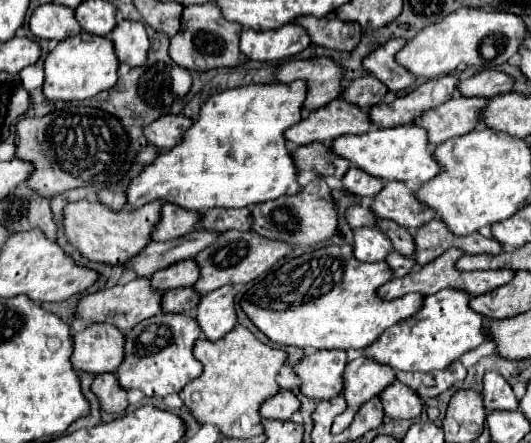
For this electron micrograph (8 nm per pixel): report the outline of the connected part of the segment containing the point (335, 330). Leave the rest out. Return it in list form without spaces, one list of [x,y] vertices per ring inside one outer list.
[[[326,245],[286,261],[278,271],[268,273],[262,281],[254,283],[240,299],[240,309],[248,319],[272,341],[280,345],[294,345],[300,349],[364,349],[380,337],[380,333],[402,319],[412,317],[420,309],[422,295],[410,293],[394,301],[376,297],[376,289],[392,277],[390,267],[380,263],[362,263],[354,259],[350,245]]]

